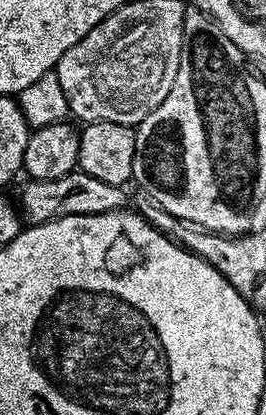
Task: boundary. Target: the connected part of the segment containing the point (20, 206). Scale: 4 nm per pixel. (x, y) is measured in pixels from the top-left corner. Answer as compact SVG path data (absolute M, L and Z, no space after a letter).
M75 170L64 174L64 178L55 180L31 180L25 181L26 185L16 195L16 207L21 219L27 225L43 224L56 218L68 218L76 214L104 214L115 212L117 208L127 203L123 189L117 184L100 182L100 178L92 178L92 174L84 174L81 170Z

